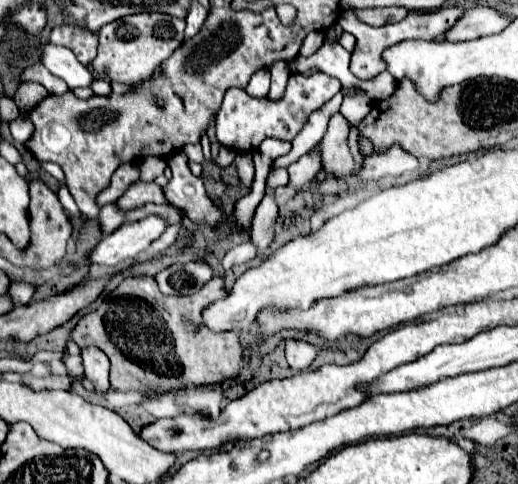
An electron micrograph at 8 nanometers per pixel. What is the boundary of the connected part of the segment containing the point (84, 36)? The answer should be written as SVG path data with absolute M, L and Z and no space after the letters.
M57 26L51 32L51 40L55 44L61 44L69 50L75 52L77 60L81 64L89 64L95 54L97 54L97 34L91 34L87 28L79 28L79 26Z

